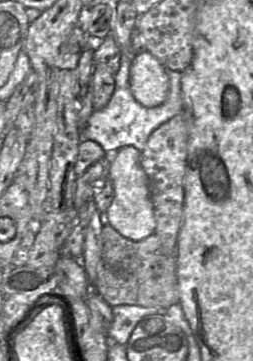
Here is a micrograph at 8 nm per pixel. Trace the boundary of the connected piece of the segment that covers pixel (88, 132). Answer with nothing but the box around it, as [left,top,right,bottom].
[81,45,183,154]

